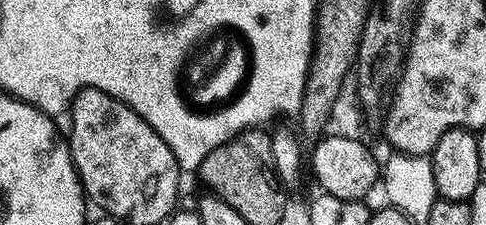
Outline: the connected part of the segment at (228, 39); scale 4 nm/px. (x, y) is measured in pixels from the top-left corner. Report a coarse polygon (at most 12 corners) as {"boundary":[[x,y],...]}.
{"boundary":[[227,22],[190,38],[175,70],[210,109],[253,84],[256,49]]}

